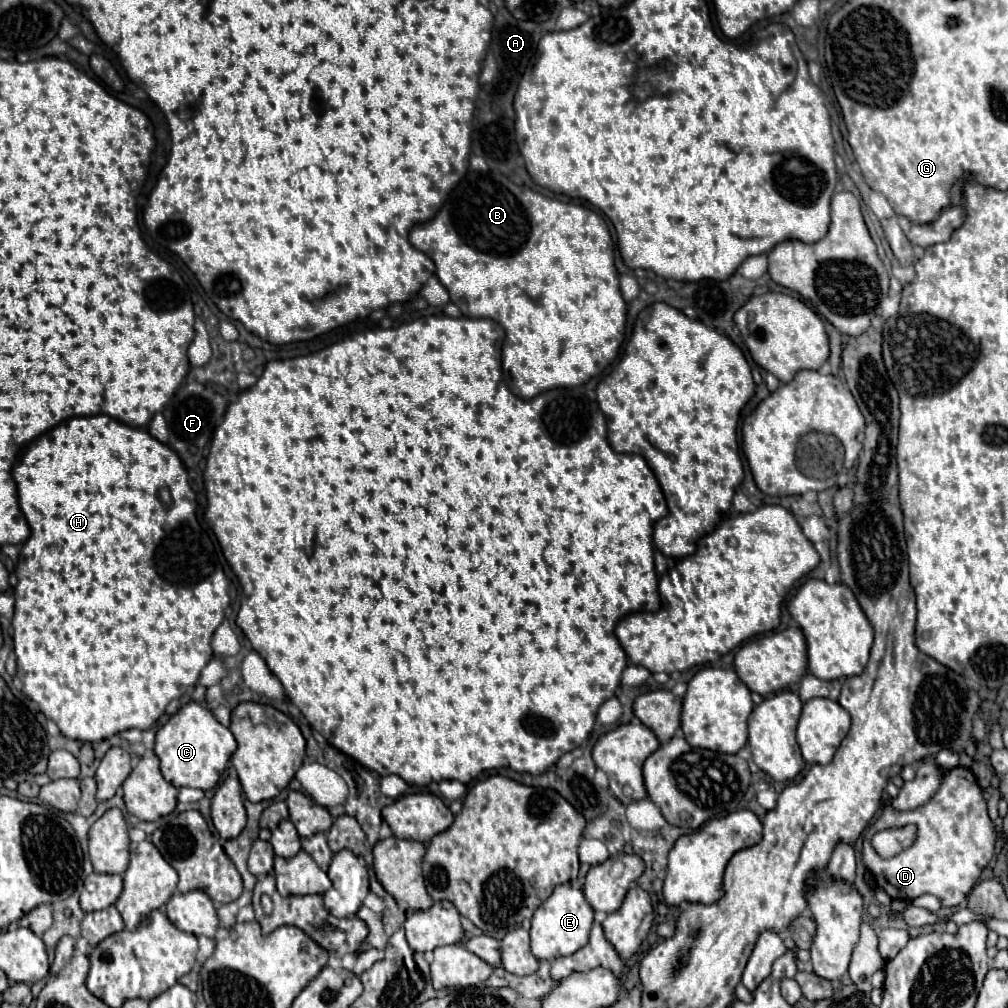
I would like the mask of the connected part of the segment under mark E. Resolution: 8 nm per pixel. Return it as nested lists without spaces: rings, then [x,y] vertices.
[[[558,885],[554,893],[536,909],[532,917],[532,929],[530,929],[530,939],[532,939],[532,953],[538,959],[552,961],[560,955],[572,955],[584,943],[588,943],[588,935],[594,923],[594,909],[586,901],[584,893],[580,889],[574,889],[572,885]]]

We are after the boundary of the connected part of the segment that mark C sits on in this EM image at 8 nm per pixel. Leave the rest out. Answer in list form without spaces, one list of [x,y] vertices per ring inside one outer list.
[[[190,701],[178,713],[174,713],[164,727],[160,727],[156,733],[154,751],[160,759],[164,779],[174,787],[194,787],[208,791],[220,781],[222,773],[226,771],[228,761],[236,751],[236,739],[228,727],[218,723],[210,709],[196,701]]]

